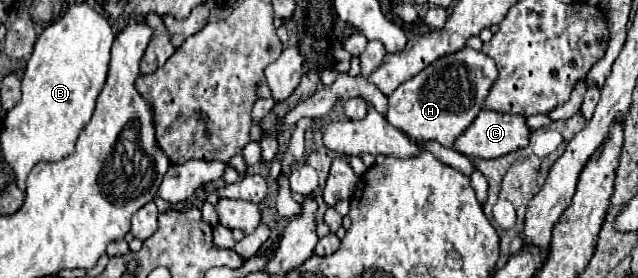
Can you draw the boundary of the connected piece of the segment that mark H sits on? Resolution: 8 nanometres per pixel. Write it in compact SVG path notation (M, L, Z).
M462 47L456 53L444 55L416 77L402 83L390 95L390 107L386 119L390 125L410 133L414 141L438 141L446 147L454 147L454 141L468 129L482 109L482 103L490 87L498 79L496 63L482 51Z

